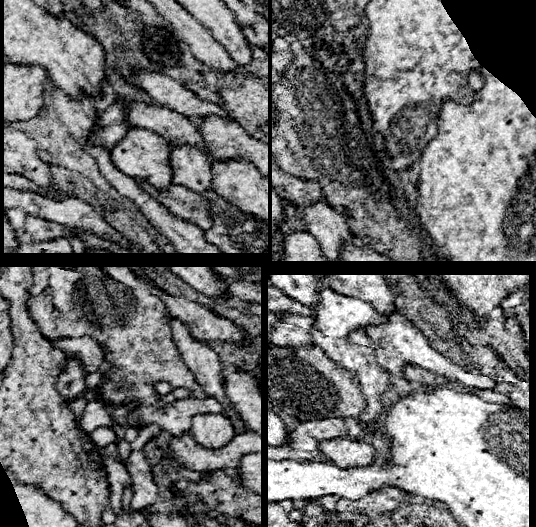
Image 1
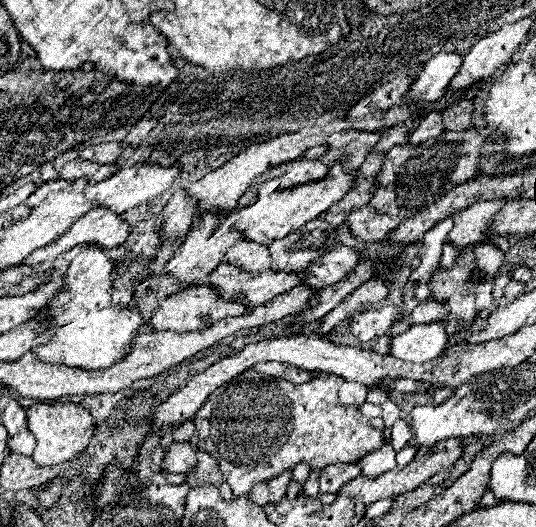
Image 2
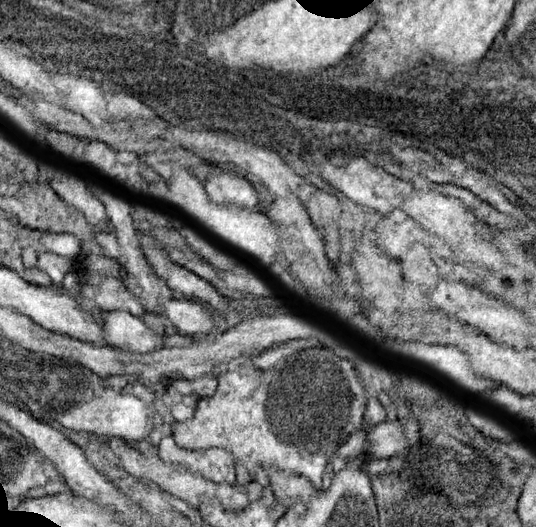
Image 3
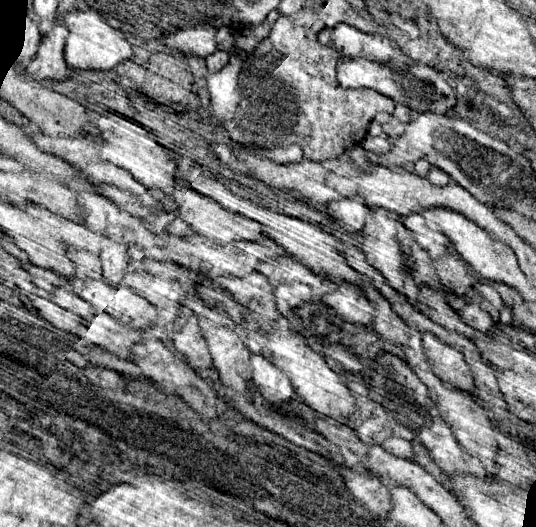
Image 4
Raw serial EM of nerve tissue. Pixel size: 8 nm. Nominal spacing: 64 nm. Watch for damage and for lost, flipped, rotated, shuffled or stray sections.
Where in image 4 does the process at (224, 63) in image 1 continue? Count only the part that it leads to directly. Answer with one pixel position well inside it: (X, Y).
(125, 306)

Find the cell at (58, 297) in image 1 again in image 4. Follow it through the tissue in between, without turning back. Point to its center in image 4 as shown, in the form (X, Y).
(196, 42)

